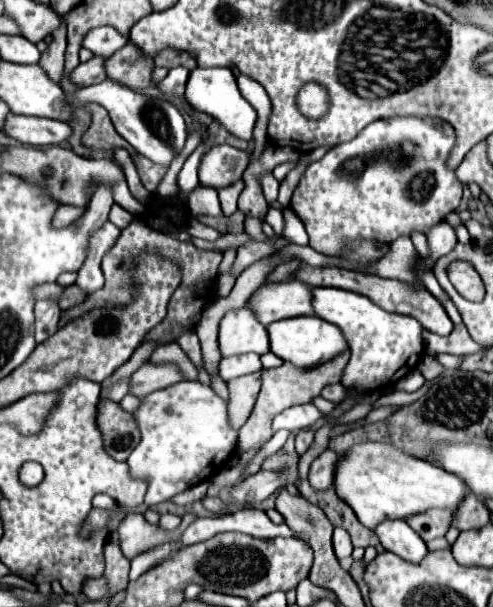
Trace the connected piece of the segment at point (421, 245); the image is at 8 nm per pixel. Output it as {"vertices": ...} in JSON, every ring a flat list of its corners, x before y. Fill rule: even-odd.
{"vertices":[[414,232,412,234,412,242,414,242,414,246,416,246,416,250,418,250,418,254,420,256,428,256,430,254,430,248,428,248,428,240,426,240,426,236,424,234,420,234,420,232]]}

